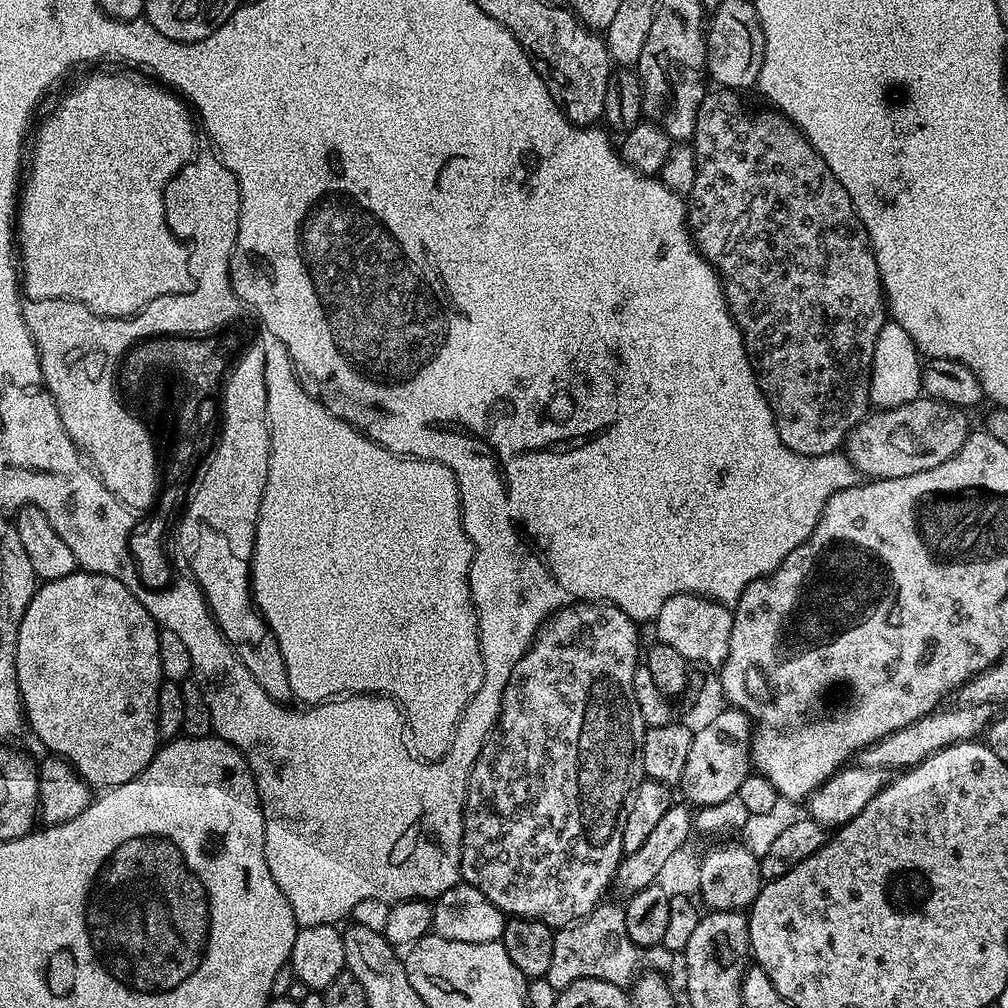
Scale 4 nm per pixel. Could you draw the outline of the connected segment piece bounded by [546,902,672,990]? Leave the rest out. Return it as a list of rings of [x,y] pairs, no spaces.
[[[601,903],[582,920],[577,920],[568,927],[559,929],[553,935],[554,955],[550,957],[550,970],[547,980],[550,986],[557,990],[570,986],[570,982],[578,982],[582,978],[598,978],[606,982],[614,982],[621,986],[628,986],[636,977],[645,971],[644,956],[648,956],[647,967],[660,974],[672,964],[672,956],[667,952],[667,947],[657,946],[645,949],[630,942],[626,934],[626,918],[623,907]]]

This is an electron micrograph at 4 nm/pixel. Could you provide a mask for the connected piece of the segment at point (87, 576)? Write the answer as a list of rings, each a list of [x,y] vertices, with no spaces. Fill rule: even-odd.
[[[77,570],[74,574],[66,574],[66,578],[43,581],[37,587],[34,598],[30,598],[30,606],[26,606],[26,614],[22,614],[22,622],[18,626],[18,650],[16,651],[16,677],[20,691],[20,703],[24,706],[27,727],[48,747],[49,753],[67,760],[75,768],[76,773],[91,784],[93,789],[107,790],[117,788],[130,782],[154,757],[158,747],[156,734],[156,707],[158,706],[158,690],[162,683],[160,663],[158,662],[158,638],[161,629],[151,614],[138,602],[135,592],[131,592],[122,582],[113,576],[103,576],[97,572]]]

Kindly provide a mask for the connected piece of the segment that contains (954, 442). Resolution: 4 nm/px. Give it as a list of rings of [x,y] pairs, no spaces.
[[[917,398],[897,408],[876,410],[853,428],[846,441],[846,457],[861,477],[872,480],[906,478],[942,466],[968,441],[970,427],[963,411],[939,400]]]

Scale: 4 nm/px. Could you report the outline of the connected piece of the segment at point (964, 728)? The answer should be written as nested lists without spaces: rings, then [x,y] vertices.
[[[966,704],[955,707],[945,707],[943,710],[931,712],[928,716],[918,718],[918,722],[912,722],[910,726],[896,730],[894,734],[886,734],[886,738],[866,746],[858,753],[859,767],[907,770],[915,764],[921,764],[926,758],[930,758],[930,754],[938,754],[938,750],[946,746],[966,744],[983,737],[988,725],[994,719],[993,705],[970,706]]]

